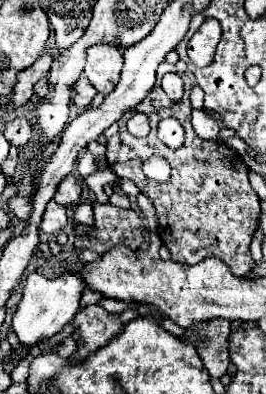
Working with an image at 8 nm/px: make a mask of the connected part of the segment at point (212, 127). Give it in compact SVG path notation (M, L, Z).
M194 109L192 111L192 127L194 127L194 131L196 131L196 135L200 139L204 139L204 141L218 141L220 127L218 127L218 121L208 111Z

